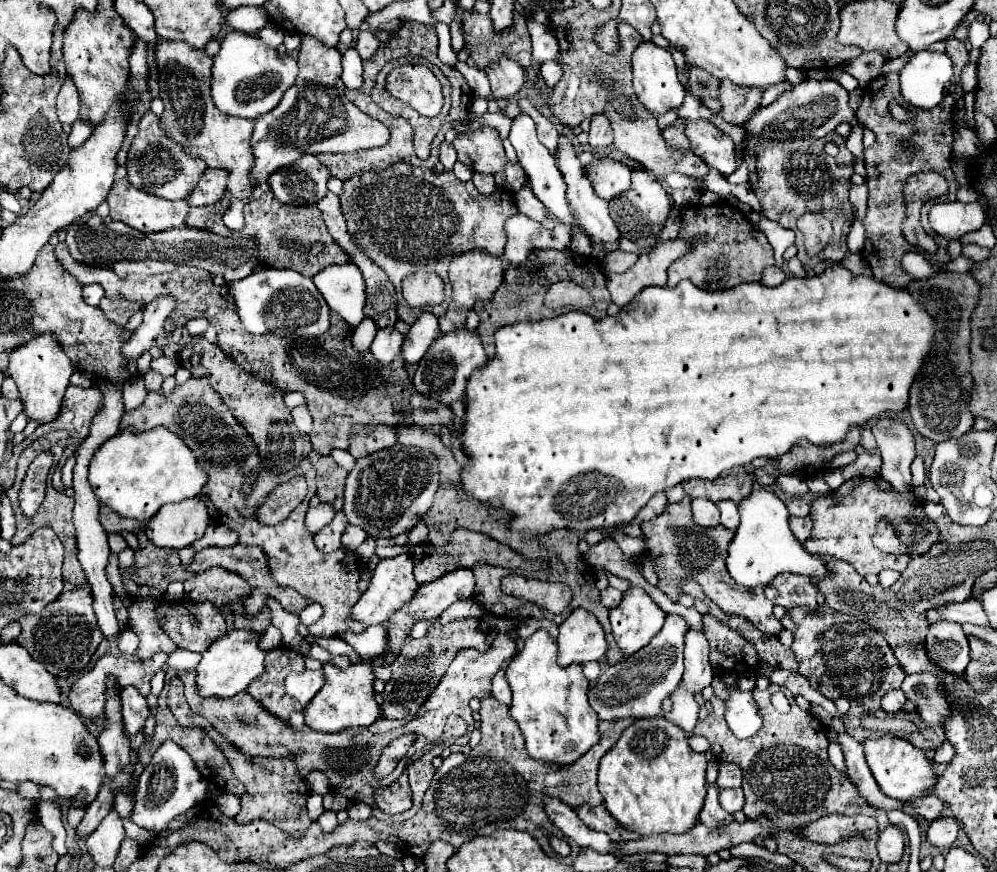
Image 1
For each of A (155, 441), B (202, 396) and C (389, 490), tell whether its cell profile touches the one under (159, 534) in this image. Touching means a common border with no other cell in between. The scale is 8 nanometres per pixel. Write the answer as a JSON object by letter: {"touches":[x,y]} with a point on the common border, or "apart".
{"A":{"touches":[171,502]},"B":{"touches":[206,507]},"C":"apart"}

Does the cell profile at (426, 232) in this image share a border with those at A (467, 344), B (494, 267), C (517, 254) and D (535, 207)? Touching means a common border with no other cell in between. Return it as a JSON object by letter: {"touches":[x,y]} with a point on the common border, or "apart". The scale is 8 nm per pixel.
{"A":"apart","B":{"touches":[480,249]},"C":{"touches":[506,233]},"D":{"touches":[514,202]}}

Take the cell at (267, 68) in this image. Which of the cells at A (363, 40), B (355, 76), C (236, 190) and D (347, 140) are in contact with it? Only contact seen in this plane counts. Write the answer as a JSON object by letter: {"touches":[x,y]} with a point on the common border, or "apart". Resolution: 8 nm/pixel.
{"A":"apart","B":"apart","C":{"touches":[215,102]},"D":{"touches":[285,90]}}

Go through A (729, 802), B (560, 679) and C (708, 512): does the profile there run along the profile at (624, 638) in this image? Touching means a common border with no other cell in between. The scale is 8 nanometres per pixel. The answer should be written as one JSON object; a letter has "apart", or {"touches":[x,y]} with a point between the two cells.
{"A":"apart","B":"apart","C":"apart"}

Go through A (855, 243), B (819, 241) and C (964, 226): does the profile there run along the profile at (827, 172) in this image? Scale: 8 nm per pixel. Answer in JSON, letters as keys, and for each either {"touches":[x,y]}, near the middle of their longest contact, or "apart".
{"A":{"touches":[847,236]},"B":{"touches":[824,216]},"C":"apart"}

